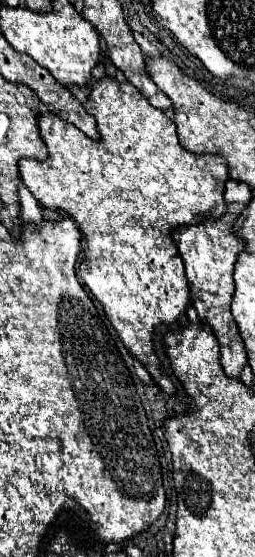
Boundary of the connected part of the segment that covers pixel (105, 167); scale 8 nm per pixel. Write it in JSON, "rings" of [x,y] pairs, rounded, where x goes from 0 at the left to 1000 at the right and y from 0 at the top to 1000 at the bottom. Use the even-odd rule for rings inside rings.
{"rings":[[[435,140],[357,147],[333,197],[373,208],[396,251],[365,255],[357,248],[325,244],[310,230],[263,223],[216,205],[161,205],[153,233],[192,266],[192,284],[176,291],[82,287],[82,323],[153,366],[224,381],[239,377],[294,395],[333,427],[333,467],[310,474],[310,492],[333,513],[404,549],[490,625],[569,657],[569,664],[600,675],[600,682],[647,707],[694,711],[694,693],[639,668],[600,625],[600,600],[616,585],[694,578],[710,567],[733,564],[749,549],[725,478],[671,420],[694,406],[757,406],[820,388],[851,359],[875,355],[898,302],[890,291],[827,276],[725,273],[694,255],[686,219],[663,215],[655,205],[624,194],[600,194],[522,151],[467,151]]]}

